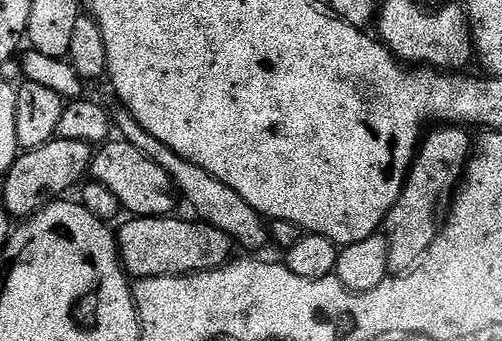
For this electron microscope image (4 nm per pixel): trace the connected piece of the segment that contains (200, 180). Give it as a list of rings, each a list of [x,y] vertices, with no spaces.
[[[118,106],[115,109],[112,112],[112,124],[117,135],[132,146],[136,146],[136,150],[140,150],[140,154],[144,154],[144,158],[152,158],[152,162],[156,162],[156,166],[160,166],[171,176],[175,189],[181,195],[182,192],[186,195],[187,202],[194,207],[195,214],[193,213],[193,215],[201,223],[210,224],[216,230],[220,230],[237,247],[239,244],[242,248],[262,248],[268,244],[267,221],[255,208],[248,206],[248,202],[244,202],[244,198],[240,198],[240,194],[236,194],[236,190],[224,186],[224,182],[220,182],[200,166],[185,160],[183,156],[176,154],[168,146],[164,146],[164,142],[152,138],[152,134],[148,134],[148,130],[144,130],[136,122],[136,118],[132,118],[132,114],[127,108]]]

